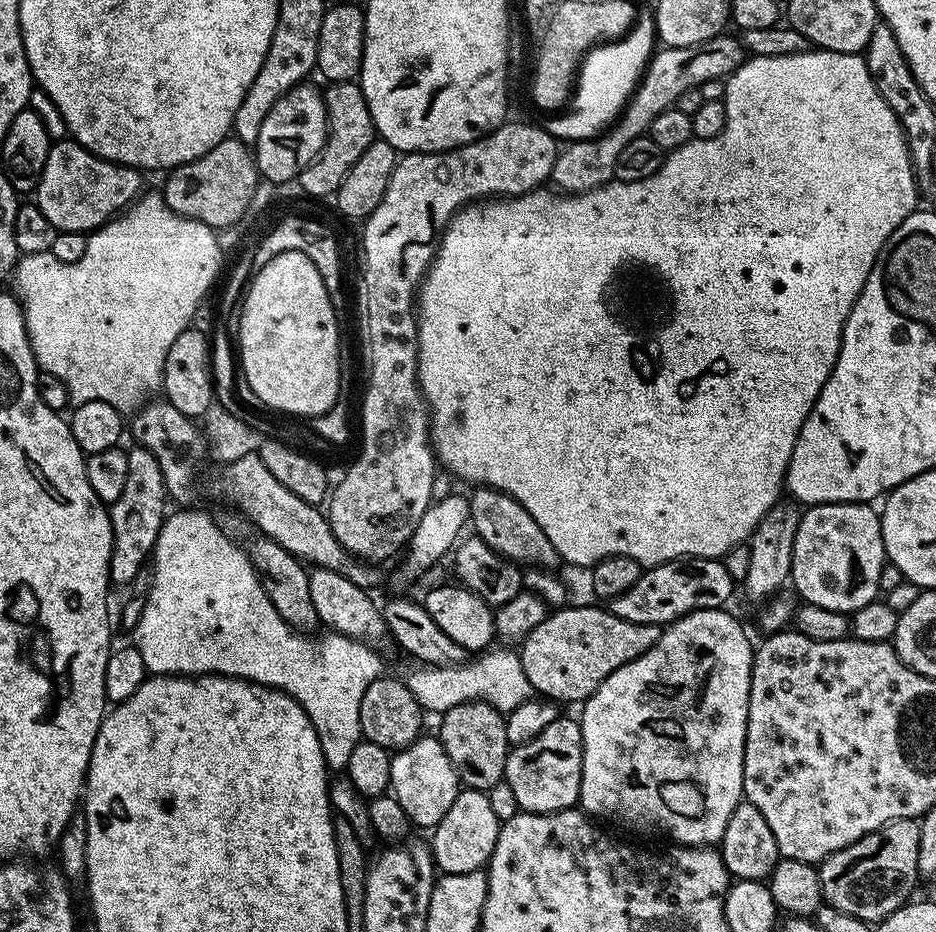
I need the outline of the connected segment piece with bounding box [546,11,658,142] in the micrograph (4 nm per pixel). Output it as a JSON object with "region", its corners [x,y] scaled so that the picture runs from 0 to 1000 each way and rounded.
{"region":[[[685,12],[666,41],[634,52],[620,70],[613,102],[609,107],[611,120],[591,123],[587,128],[591,129],[583,133],[585,143],[599,151],[610,152],[630,150],[646,141],[666,120],[668,112],[679,98],[679,91],[699,59],[697,46],[700,48],[702,43],[700,16],[696,12]]]}

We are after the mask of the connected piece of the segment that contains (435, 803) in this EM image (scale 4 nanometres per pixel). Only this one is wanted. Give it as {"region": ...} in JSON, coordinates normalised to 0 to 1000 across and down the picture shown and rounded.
{"region":[[[450,789],[436,803],[428,803],[419,811],[418,849],[441,885],[454,891],[466,887],[476,869],[485,865],[485,856],[494,849],[491,832],[485,826],[476,805],[465,789]]]}

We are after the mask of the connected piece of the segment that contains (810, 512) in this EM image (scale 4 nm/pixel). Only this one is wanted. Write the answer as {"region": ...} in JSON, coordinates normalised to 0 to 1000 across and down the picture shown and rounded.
{"region":[[[927,539],[869,541],[856,553],[848,577],[844,627],[845,630],[850,630],[850,635],[856,639],[855,644],[858,647],[909,659],[941,638],[940,617],[947,598],[940,568],[940,549],[932,544],[933,542]]]}

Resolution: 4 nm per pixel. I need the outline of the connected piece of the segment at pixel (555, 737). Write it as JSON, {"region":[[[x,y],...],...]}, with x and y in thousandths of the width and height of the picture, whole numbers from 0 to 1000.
{"region":[[[614,771],[588,775],[564,798],[548,802],[538,823],[538,837],[549,848],[553,865],[561,871],[601,871],[620,857],[624,797]]]}

